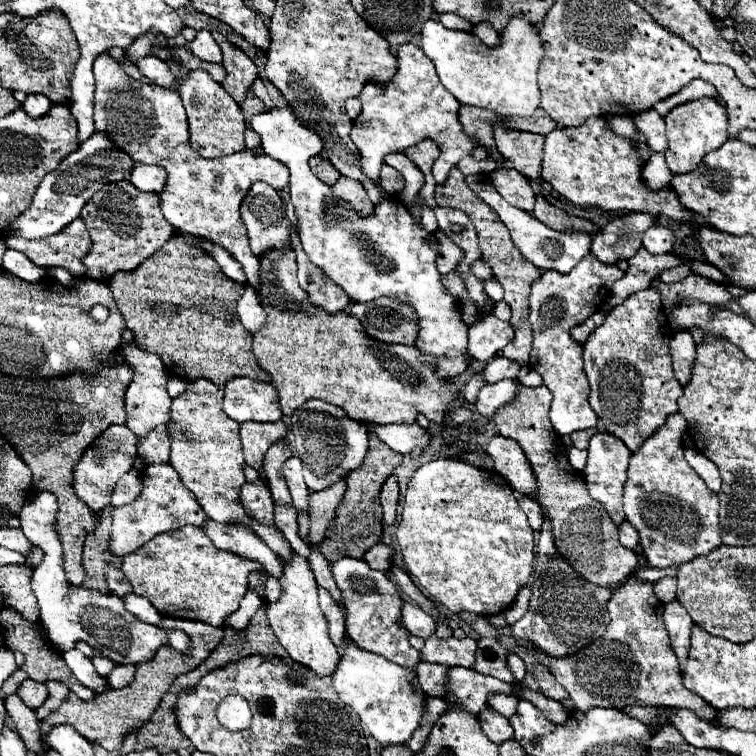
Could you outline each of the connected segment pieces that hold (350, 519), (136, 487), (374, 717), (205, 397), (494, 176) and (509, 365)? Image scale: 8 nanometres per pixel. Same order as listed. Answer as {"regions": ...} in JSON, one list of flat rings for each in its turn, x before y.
{"regions":[[[369,434,369,452,363,460,363,464,347,476,347,492,337,506,335,520,331,524,329,534,325,536,323,542,317,544,317,550,327,558,327,562,335,562,343,556,351,558,363,558,363,554,377,542,381,542,383,534,383,514,381,514,381,504,379,504,379,492,383,482,389,478,391,470,401,464,403,454,393,452,387,444,381,444,381,440,375,434]],[[133,468,133,470,129,470,129,472,117,482,117,488,113,490,111,504,113,504,113,506,131,504,139,494,141,494,141,472]],[[345,640,341,662,331,680,339,698,359,714,381,748,409,742,421,722,427,698,419,686,415,668,399,666,379,654,359,648,353,640]],[[199,378,193,382,187,382,187,390,173,400,171,406,171,420,167,424,169,438,171,438,171,458,169,464,177,470,183,486,191,490,201,504,201,508,207,512,209,518,215,522,231,522,231,524,243,524,251,528,265,544,285,562,293,558,291,546,277,532,275,526,263,526,257,524,257,520,251,520,241,504,241,486,245,484,243,474,243,450,239,442,239,422,231,420,223,412,223,390,217,388,213,382]],[[499,168,491,172,491,182,497,188,497,192,515,208,533,212,535,206,535,192,525,176,521,176,517,170,505,170]],[[495,356,491,362,483,366,481,376,487,384,495,384,503,378,517,378,517,372,519,372,519,366,515,362,509,362,503,356]]]}

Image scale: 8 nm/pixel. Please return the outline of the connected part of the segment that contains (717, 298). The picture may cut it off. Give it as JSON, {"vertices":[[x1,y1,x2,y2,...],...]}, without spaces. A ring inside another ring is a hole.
{"vertices":[[689,274,679,284,661,284,659,280,653,280,653,290,659,290,663,300,663,310,669,314,669,304,677,304,677,300,701,300,705,304,725,306,731,302,731,294,723,284,717,284,713,280,701,278,697,274]]}

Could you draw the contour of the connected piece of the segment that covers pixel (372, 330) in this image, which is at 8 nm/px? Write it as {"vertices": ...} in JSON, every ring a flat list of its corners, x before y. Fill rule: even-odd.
{"vertices":[[377,298,365,304,353,304,347,308,351,316,361,320,365,334,385,344,415,342,417,322,415,312,397,302,395,298]]}

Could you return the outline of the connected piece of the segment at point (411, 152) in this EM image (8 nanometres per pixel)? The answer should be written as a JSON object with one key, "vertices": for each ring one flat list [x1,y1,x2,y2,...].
{"vertices":[[423,140,423,142,407,148,403,154,423,172,423,176,425,176,423,186,431,188,431,166,433,166,435,158,439,156,439,146,435,142,431,142,431,140]]}

